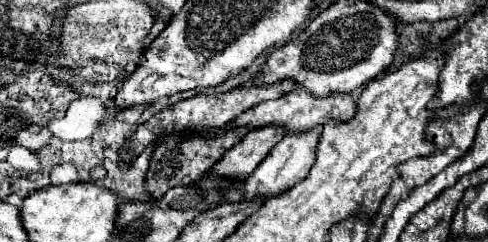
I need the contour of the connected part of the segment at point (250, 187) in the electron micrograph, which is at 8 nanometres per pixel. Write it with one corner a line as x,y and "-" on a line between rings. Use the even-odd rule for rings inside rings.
315,127
305,133
297,133
297,135
285,135
269,151
269,155
259,163
259,167
247,177
247,181
243,185
243,199
251,201
255,197
259,197
259,199
277,197
277,195
289,191
293,185
301,183
307,177
307,173
315,161
315,149
319,143
319,135
321,135
321,127

